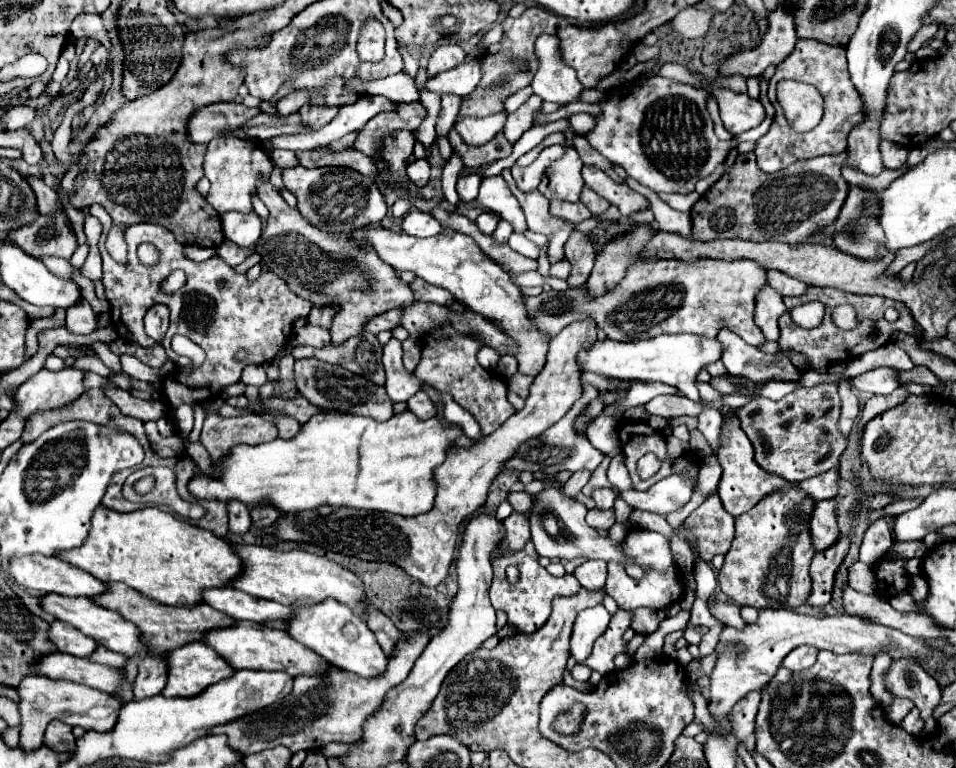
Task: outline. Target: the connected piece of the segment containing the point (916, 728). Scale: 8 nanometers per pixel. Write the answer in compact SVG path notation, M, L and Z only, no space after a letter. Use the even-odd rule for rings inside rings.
M913 707L909 713L907 713L907 717L901 721L901 727L907 731L907 733L911 733L911 735L917 735L921 729L923 729L923 719L921 719L921 715L919 715L919 711Z

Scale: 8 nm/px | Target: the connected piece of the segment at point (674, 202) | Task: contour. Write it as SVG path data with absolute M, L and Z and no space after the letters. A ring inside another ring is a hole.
M693 191L688 194L680 193L659 193L662 201L667 203L670 207L681 212L688 212L693 205L700 199L700 195Z

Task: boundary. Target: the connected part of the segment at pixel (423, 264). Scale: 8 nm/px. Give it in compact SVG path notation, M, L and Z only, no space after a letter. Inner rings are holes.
M363 229L363 239L369 241L377 255L391 265L397 273L413 271L417 277L425 279L431 285L443 287L455 295L461 303L465 303L475 313L485 319L497 319L503 327L503 333L513 337L519 343L519 353L515 355L519 361L519 373L535 377L543 365L547 355L549 341L527 321L527 311L521 301L521 289L511 283L507 271L489 259L479 245L475 245L473 237L463 233L455 233L453 229L443 229L439 237L411 237L407 233L393 233L389 229Z

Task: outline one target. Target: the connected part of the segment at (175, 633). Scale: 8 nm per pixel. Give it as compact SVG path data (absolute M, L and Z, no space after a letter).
M107 583L107 585L111 585L111 593L103 593L103 597L91 597L91 601L97 601L97 605L103 605L105 609L111 609L111 611L119 613L123 619L135 623L141 631L141 639L143 639L147 653L165 653L165 651L177 649L179 645L199 641L203 637L203 633L213 627L233 625L233 619L229 615L215 611L207 603L197 603L197 605L189 605L189 607L163 605L163 603L143 597L141 593L135 593L131 587L127 587L123 583Z

